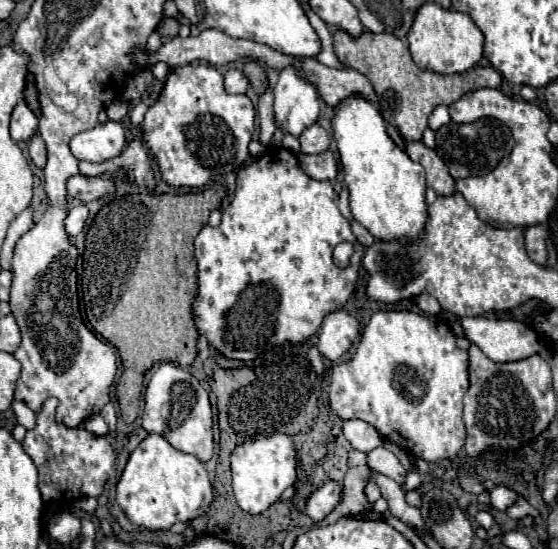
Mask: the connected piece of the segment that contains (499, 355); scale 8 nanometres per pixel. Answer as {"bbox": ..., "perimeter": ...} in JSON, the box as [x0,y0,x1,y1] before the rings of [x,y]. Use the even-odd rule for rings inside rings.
{"bbox":[460,317,542,363],"perimeter":[[[464,317],[460,319],[462,327],[466,331],[466,337],[476,343],[482,353],[494,361],[494,363],[508,363],[508,361],[520,361],[526,359],[534,353],[538,353],[542,349],[542,339],[540,335],[530,329],[528,325],[524,325],[522,321],[514,321],[514,319],[488,319],[488,317]]]}

